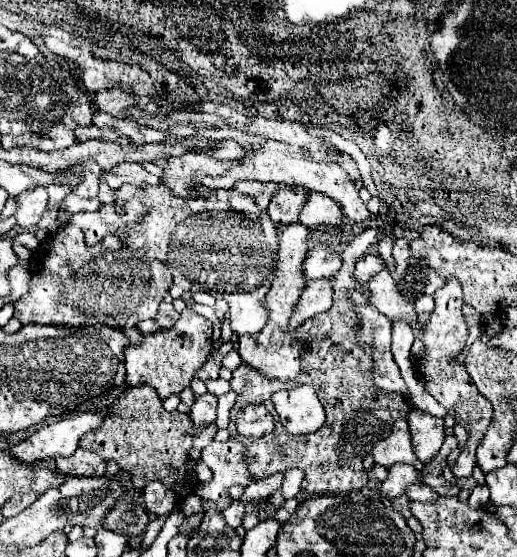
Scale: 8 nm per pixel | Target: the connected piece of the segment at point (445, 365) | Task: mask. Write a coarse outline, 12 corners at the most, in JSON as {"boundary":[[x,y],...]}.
{"boundary":[[447,279],[423,325],[417,379],[477,445],[491,403],[465,365],[461,285]]}

